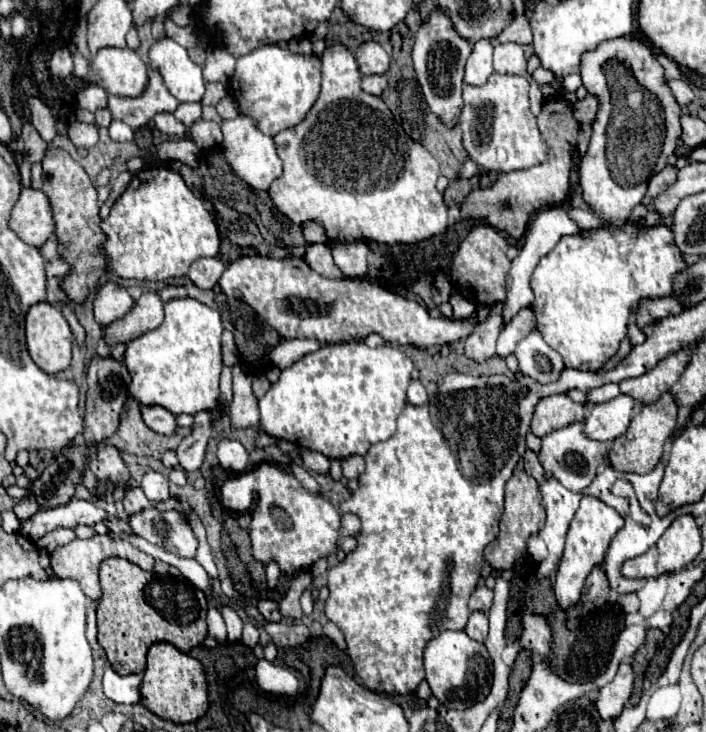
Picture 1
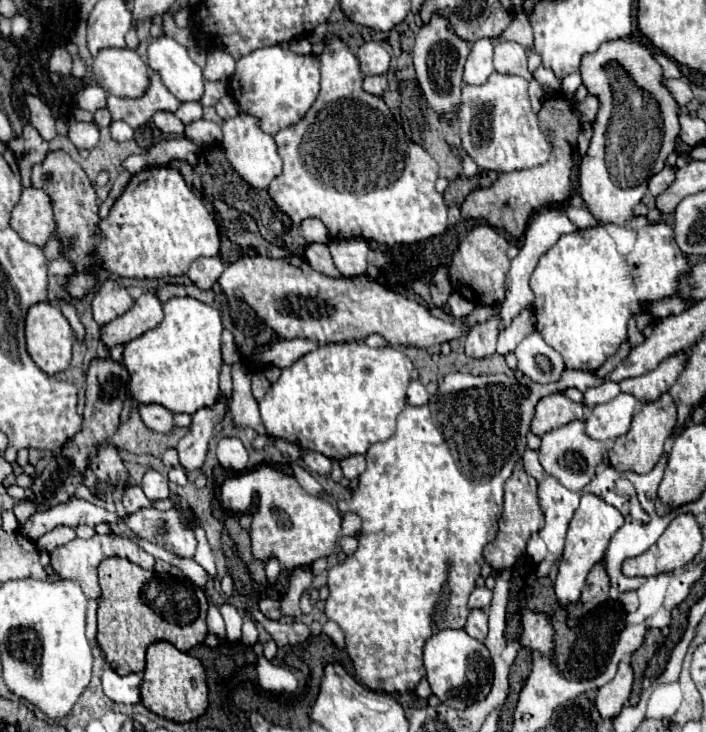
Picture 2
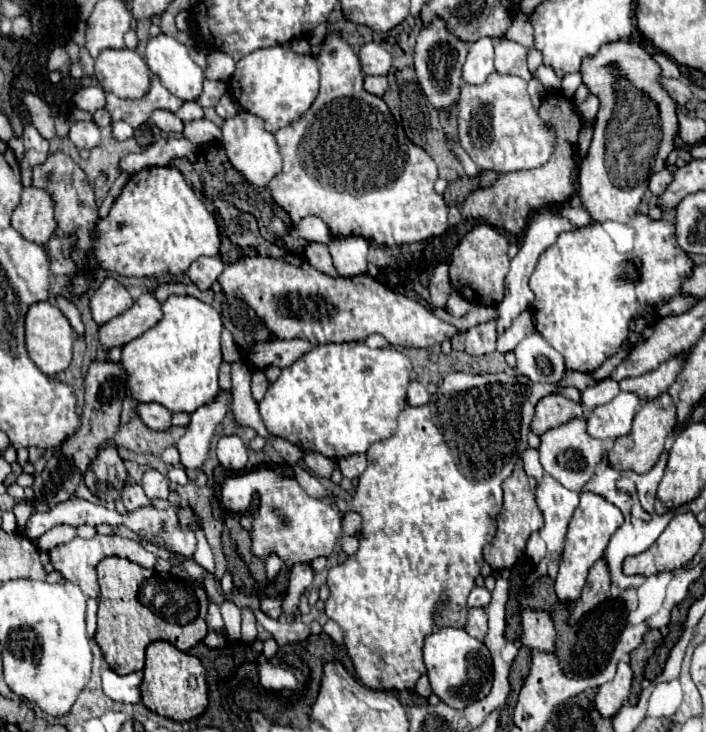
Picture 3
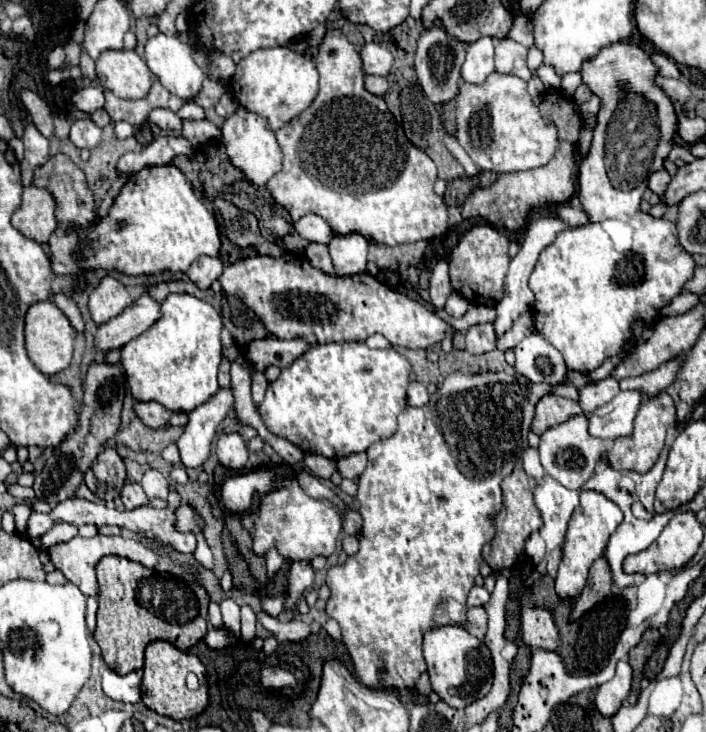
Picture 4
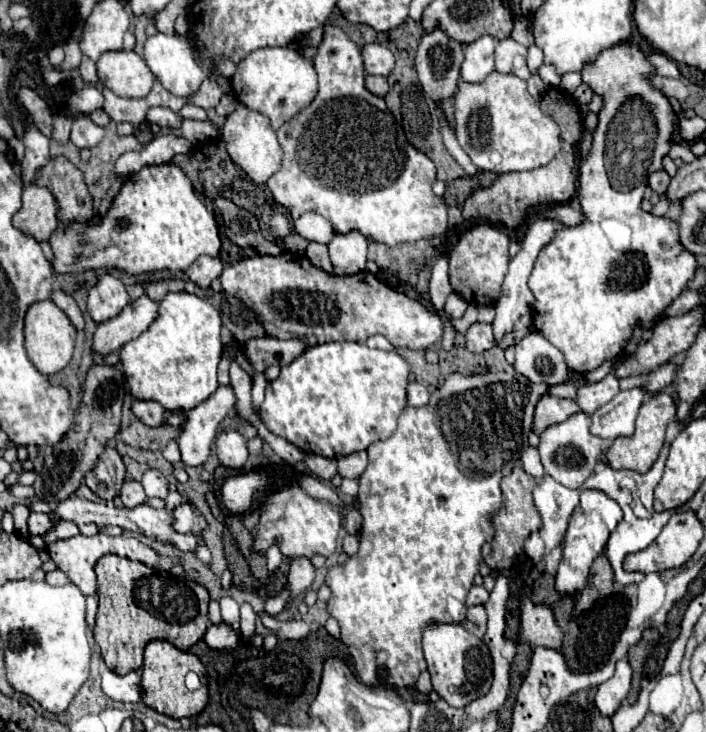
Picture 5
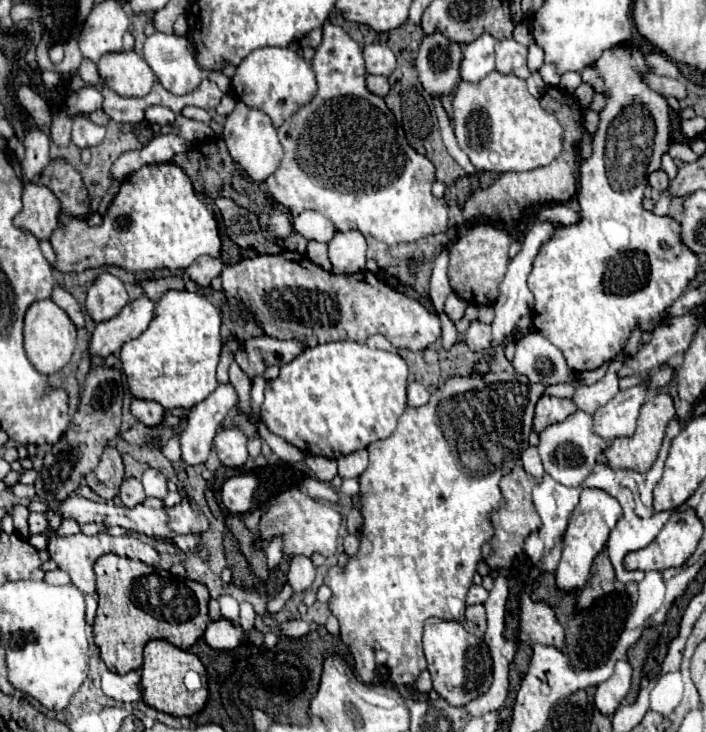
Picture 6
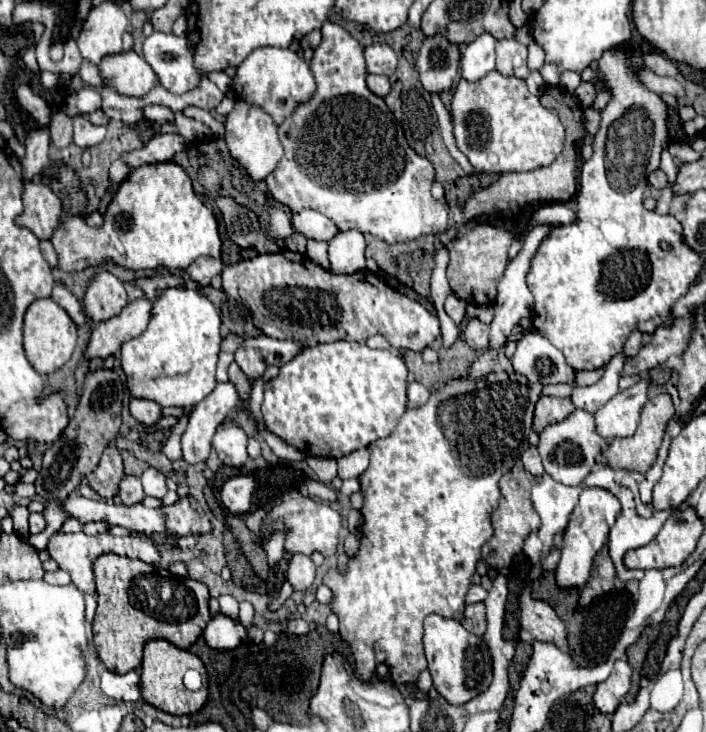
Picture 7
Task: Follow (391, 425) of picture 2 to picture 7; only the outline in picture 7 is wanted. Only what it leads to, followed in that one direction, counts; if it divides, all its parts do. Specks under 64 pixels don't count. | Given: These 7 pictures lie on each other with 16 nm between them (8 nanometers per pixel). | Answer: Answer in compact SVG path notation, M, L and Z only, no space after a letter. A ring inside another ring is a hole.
M346 340L304 348L290 362L280 366L276 378L264 384L262 414L266 428L306 456L346 456L378 438L388 436L392 428L396 428L406 410L406 374L406 364L390 350L370 350L366 344Z

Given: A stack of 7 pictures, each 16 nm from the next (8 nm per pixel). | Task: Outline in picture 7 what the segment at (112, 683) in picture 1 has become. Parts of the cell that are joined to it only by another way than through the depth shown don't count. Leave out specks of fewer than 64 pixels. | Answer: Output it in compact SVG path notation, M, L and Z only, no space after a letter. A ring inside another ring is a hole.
M106 670L102 674L102 692L120 702L136 702L140 698L140 672L132 670L128 674L116 674Z

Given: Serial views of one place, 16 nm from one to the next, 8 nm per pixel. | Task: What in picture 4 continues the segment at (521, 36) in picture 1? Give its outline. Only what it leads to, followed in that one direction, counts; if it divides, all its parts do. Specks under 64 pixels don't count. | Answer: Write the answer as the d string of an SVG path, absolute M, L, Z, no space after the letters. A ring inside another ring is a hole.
M520 14L520 16L516 16L516 18L514 18L514 26L512 26L512 30L510 30L508 38L512 38L512 40L520 42L520 44L522 44L522 46L526 46L526 48L530 48L530 46L534 44L532 24L530 24L528 16Z

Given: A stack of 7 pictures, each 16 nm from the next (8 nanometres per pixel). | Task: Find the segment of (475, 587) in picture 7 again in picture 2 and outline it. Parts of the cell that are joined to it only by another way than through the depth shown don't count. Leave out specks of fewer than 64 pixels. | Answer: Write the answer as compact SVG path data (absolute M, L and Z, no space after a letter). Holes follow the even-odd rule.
M474 588L468 598L468 608L482 608L488 610L492 600L492 592L488 588Z

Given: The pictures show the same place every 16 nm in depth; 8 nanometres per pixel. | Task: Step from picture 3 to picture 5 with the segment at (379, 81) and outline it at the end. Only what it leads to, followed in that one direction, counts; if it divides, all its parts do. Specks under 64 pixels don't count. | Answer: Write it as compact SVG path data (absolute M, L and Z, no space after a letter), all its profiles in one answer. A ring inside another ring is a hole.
M366 76L366 88L376 96L386 96L388 80L386 76Z

